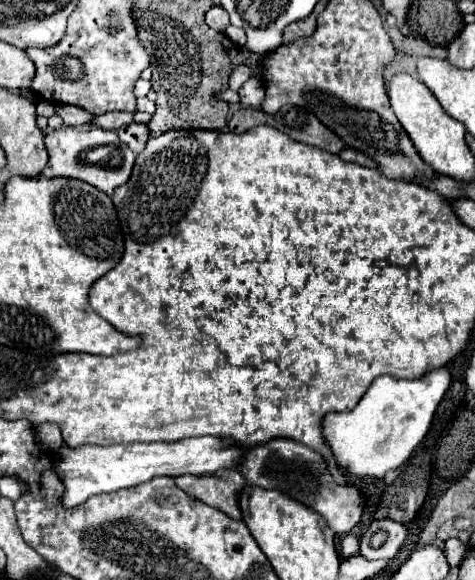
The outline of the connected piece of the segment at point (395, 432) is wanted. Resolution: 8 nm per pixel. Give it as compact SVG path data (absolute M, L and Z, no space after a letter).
M446 367L416 381L402 381L390 375L378 377L360 403L346 413L328 413L322 419L324 445L330 449L340 471L354 477L384 479L392 469L402 467L418 443L428 435L438 403L450 387Z

